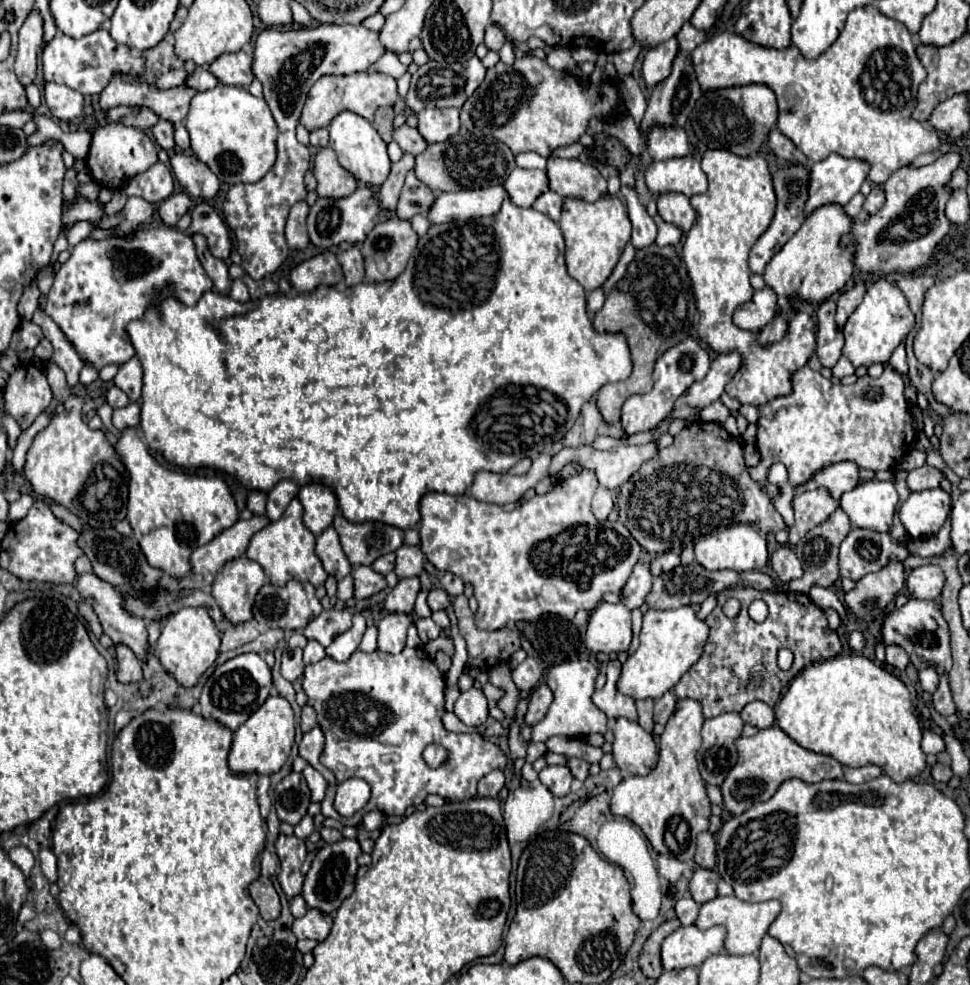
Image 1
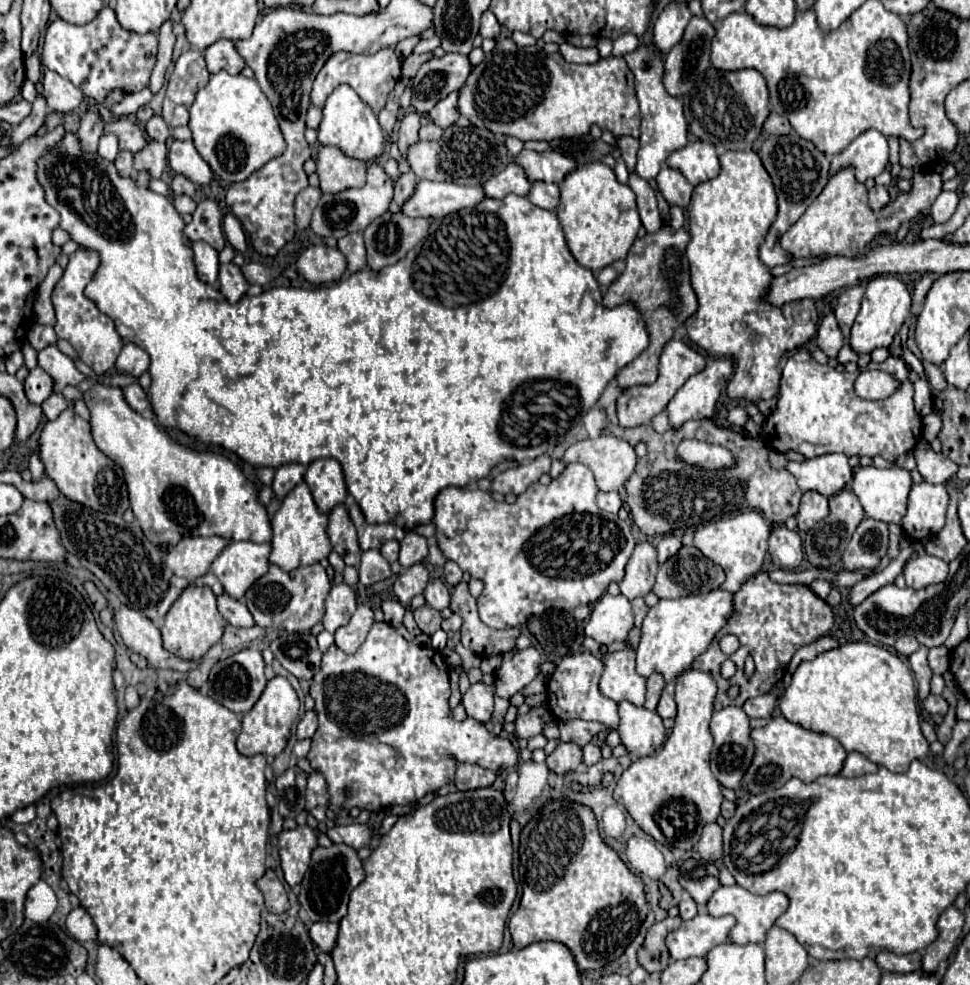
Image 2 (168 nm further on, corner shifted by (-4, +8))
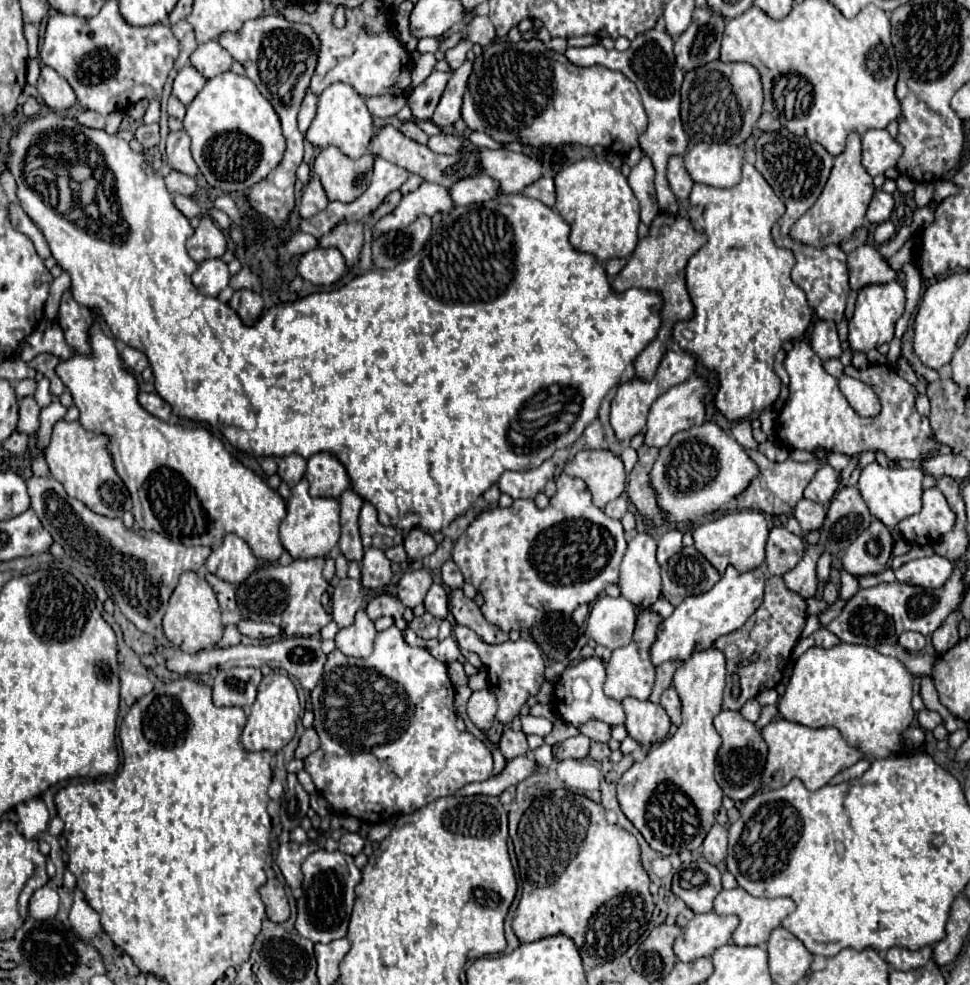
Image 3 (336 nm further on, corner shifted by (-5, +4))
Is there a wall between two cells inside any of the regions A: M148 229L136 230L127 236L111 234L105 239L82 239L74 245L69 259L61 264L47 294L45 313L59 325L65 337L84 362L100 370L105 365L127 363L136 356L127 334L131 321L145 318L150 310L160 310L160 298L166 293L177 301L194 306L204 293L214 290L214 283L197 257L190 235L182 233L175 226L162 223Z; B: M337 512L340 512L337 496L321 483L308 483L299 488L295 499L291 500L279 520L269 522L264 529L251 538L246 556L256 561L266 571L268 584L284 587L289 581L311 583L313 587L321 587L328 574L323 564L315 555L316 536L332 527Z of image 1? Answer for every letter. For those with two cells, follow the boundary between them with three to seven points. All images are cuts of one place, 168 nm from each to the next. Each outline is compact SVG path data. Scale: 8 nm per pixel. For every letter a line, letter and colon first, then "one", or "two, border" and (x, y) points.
A: one
B: two, border (295, 498), (302, 507), (302, 522), (316, 535)

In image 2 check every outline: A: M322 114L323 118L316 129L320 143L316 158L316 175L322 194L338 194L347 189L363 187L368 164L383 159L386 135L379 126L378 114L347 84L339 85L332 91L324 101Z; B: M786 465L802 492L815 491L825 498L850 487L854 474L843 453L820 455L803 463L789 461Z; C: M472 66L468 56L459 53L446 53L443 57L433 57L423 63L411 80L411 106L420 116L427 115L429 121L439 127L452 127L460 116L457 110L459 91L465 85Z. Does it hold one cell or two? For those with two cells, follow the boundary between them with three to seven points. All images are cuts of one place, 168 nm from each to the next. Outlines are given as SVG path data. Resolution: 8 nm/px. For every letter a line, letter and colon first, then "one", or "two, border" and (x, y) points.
A: two, border (320, 145), (338, 146), (348, 156), (365, 160), (368, 163)
B: one
C: two, border (459, 90), (456, 89), (449, 92), (427, 115)

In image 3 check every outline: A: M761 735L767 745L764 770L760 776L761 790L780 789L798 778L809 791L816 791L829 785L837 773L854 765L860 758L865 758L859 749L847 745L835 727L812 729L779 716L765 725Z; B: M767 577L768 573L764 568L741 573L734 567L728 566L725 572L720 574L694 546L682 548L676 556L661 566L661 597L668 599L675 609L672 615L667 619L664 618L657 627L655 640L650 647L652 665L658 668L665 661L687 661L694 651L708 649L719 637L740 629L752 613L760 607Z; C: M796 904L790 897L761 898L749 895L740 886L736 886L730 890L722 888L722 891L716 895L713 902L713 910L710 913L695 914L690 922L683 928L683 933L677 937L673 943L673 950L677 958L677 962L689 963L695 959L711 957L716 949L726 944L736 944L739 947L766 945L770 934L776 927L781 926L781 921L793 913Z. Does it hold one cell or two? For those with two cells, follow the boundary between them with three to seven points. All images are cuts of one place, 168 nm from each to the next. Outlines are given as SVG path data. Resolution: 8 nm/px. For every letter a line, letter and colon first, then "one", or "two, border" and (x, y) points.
A: one
B: two, border (721, 574), (719, 579), (705, 592), (686, 597), (675, 608)
C: two, border (712, 910), (723, 915), (733, 914), (739, 920), (732, 933), (732, 942)

